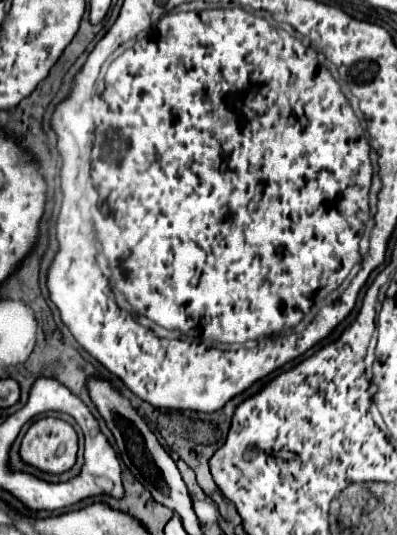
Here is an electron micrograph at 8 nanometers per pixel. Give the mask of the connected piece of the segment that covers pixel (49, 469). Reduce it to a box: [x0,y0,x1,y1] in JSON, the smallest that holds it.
[20,418,78,474]

